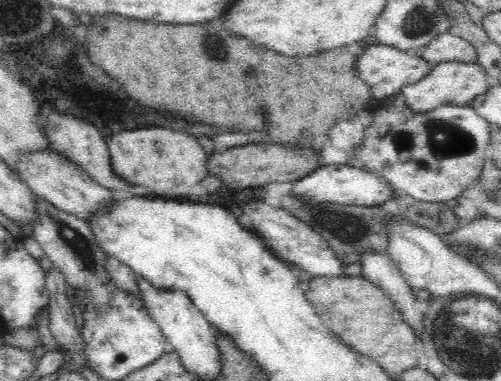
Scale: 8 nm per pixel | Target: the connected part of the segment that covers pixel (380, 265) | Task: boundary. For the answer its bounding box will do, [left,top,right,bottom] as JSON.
[359,251,423,338]

